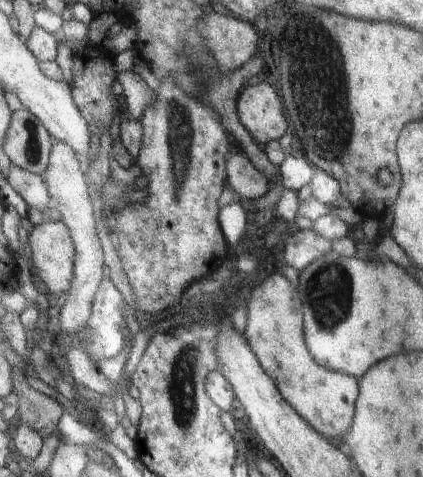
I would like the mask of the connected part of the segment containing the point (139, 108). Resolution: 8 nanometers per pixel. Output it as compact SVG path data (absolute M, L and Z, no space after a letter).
M134 70L118 73L116 80L123 86L125 114L123 118L138 121L143 110L155 98L154 92Z

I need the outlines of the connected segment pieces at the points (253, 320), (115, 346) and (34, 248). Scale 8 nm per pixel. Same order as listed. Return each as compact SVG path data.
M274 273L264 280L261 286L252 290L247 305L247 327L244 337L249 347L261 362L261 366L277 385L281 395L297 410L310 426L314 426L326 438L340 438L352 424L354 402L358 398L358 382L341 372L327 369L319 364L309 347L306 346L304 329L304 306L299 297L298 289L284 277L283 274Z
M104 277L92 301L88 328L94 330L94 342L88 346L88 356L97 367L98 360L114 358L124 346L124 336L118 330L120 326L126 324L120 310L122 306L120 293L110 282L110 278Z
M46 217L41 225L37 227L33 226L28 241L28 256L34 260L36 274L38 274L38 276L44 281L51 293L57 293L62 296L70 288L70 285L73 282L76 258L76 250L69 227L67 227L62 221L51 221Z

